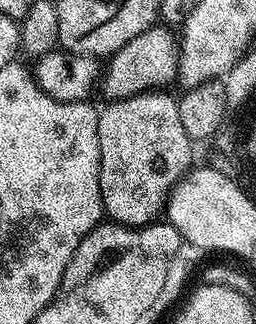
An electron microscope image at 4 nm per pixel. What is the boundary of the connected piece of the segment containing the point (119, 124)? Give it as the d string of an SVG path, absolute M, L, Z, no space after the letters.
M155 91L112 101L98 114L100 195L105 216L111 222L131 227L157 222L175 185L191 168L192 142L180 123L177 100L168 94Z

